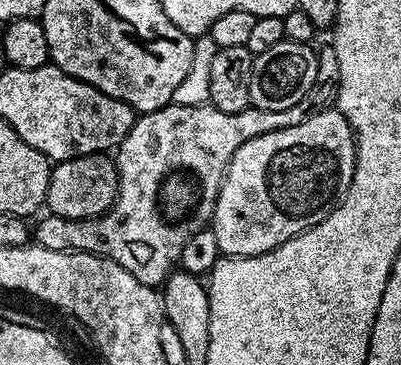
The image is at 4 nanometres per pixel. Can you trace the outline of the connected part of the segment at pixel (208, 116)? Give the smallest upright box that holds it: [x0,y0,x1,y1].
[35,44,339,288]

